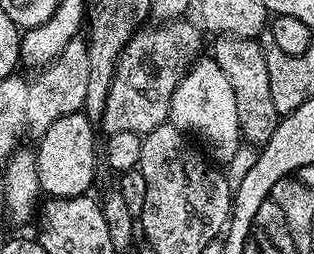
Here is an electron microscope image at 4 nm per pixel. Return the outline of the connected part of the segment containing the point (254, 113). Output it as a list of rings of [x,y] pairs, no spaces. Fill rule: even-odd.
[[[215,36],[210,55],[221,66],[221,74],[229,78],[229,86],[233,86],[233,99],[237,101],[237,122],[239,123],[240,137],[248,144],[262,146],[273,138],[273,130],[277,130],[280,122],[277,106],[273,106],[273,94],[269,91],[269,66],[264,45],[259,45],[258,39],[237,38],[236,36]]]

